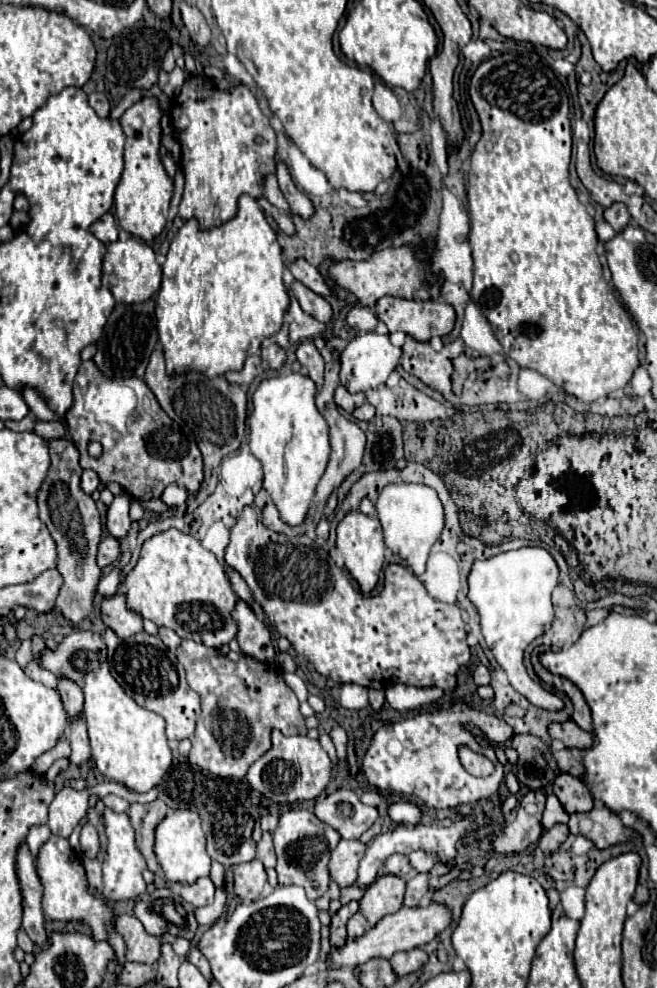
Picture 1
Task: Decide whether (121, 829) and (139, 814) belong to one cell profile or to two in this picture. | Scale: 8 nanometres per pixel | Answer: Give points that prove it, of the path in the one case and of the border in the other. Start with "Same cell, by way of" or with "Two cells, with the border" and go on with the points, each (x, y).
Two cells, with the border (127, 812), (131, 825), (133, 826), (133, 829), (136, 833), (137, 847), (139, 848), (139, 851), (143, 854), (143, 857), (145, 858), (148, 870)

